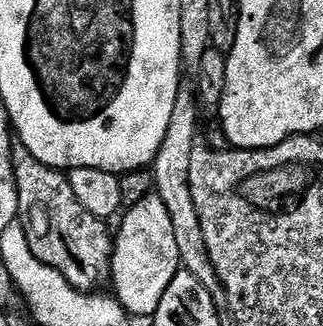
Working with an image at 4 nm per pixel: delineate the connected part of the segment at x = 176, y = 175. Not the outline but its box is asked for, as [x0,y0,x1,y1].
[152,87,223,298]

